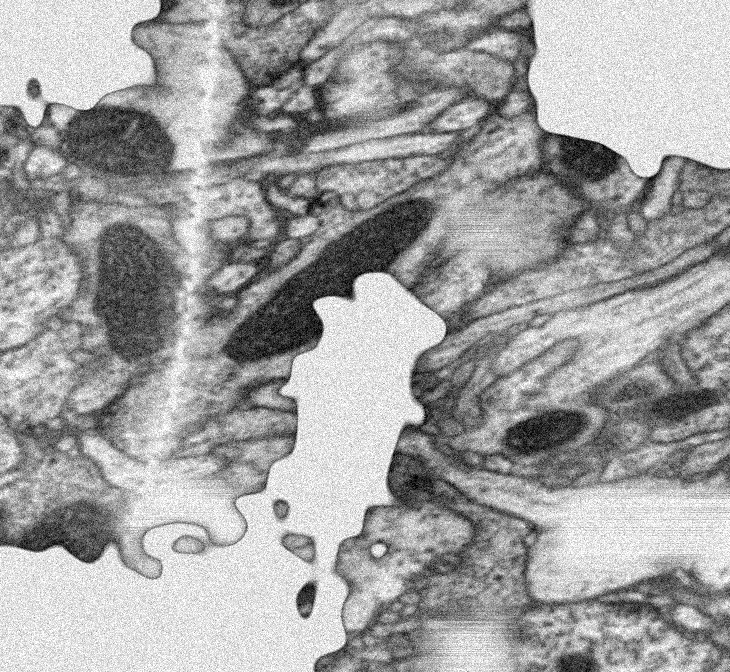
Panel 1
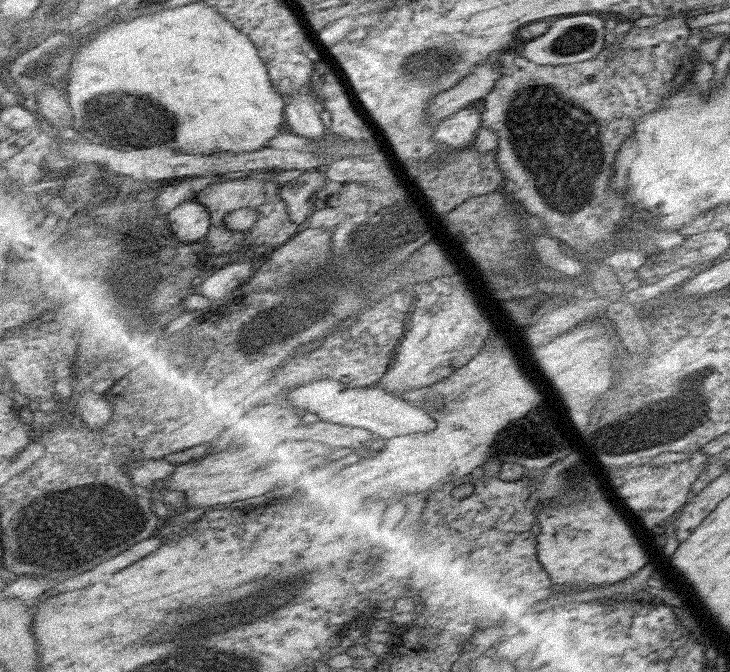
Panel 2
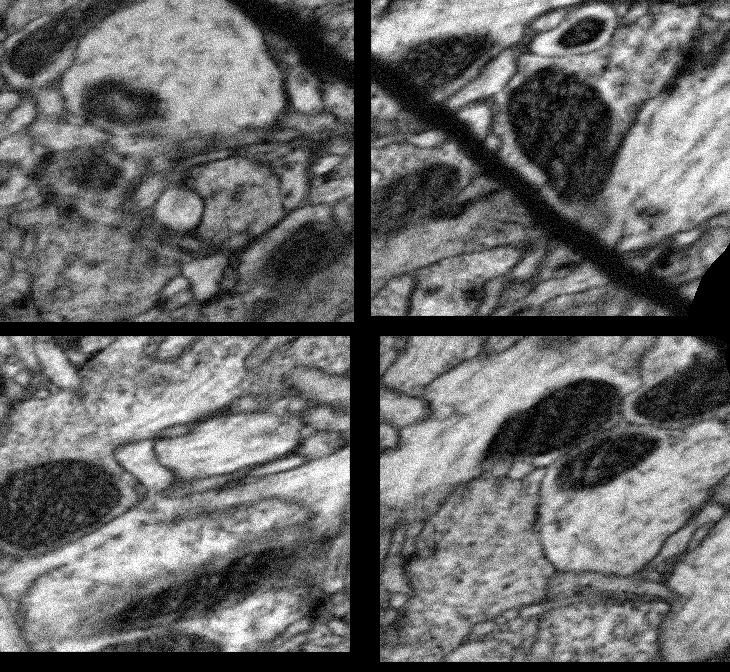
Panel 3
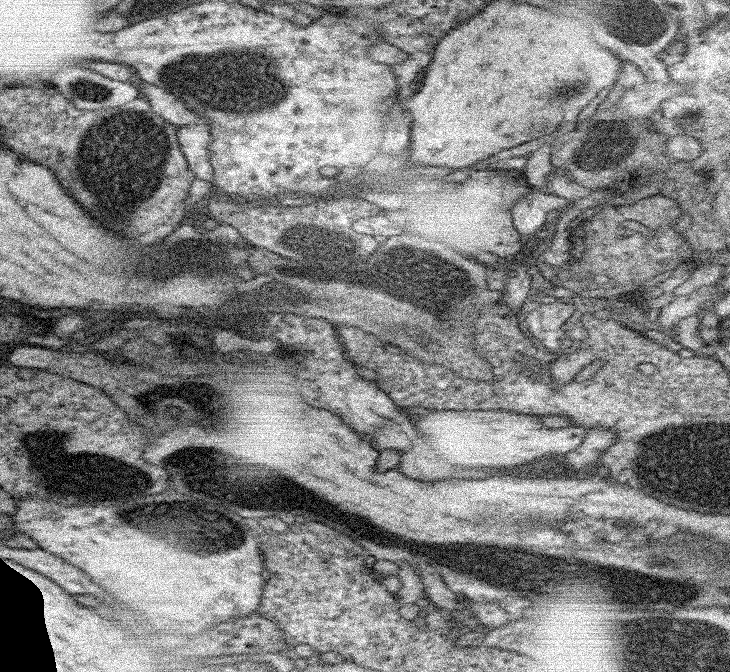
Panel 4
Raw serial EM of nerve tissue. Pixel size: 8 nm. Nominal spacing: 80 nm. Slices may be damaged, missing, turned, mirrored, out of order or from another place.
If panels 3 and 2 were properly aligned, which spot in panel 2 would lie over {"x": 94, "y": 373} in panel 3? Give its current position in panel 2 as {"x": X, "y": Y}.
{"x": 116, "y": 399}

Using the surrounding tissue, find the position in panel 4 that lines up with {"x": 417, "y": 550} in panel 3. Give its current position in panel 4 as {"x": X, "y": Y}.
{"x": 380, "y": 569}

